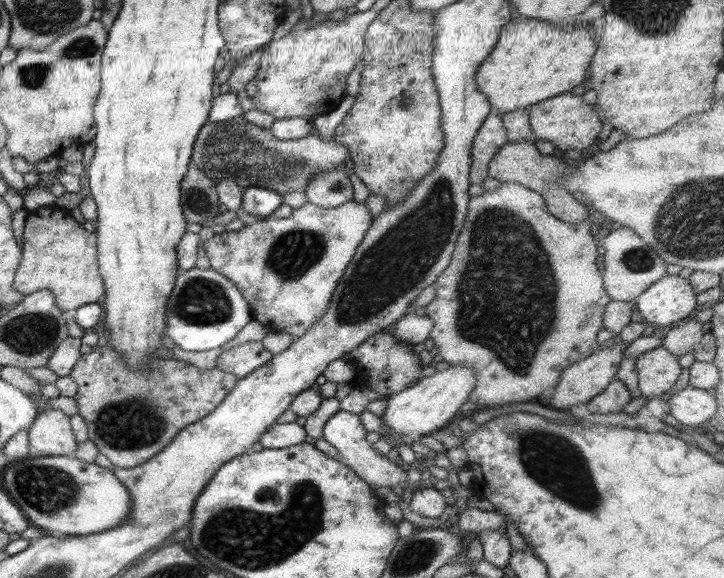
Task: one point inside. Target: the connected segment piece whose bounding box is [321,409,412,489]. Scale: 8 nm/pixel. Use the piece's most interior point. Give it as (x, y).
(344, 431)

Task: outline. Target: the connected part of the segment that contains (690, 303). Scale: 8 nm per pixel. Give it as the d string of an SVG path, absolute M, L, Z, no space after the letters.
M665 275L657 282L648 286L634 300L634 304L637 308L637 312L643 317L643 323L647 326L659 325L667 326L673 325L677 320L681 322L687 320L693 313L695 308L696 294L691 288L691 285L687 282L687 279L679 277L679 275Z

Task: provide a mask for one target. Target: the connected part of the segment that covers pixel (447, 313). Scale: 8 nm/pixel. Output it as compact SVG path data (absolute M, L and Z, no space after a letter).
M515 182L500 183L494 190L482 192L474 198L470 198L467 204L467 212L461 232L459 232L455 244L455 250L451 254L450 264L432 282L435 296L425 307L425 316L433 322L428 338L434 342L435 348L442 360L450 365L465 365L475 371L475 386L471 388L466 408L471 412L477 412L485 407L503 407L503 404L523 403L535 400L545 388L555 386L563 369L571 363L587 358L597 349L597 332L603 328L602 316L605 305L610 300L603 288L601 272L595 266L595 234L591 235L592 222L590 217L585 217L579 223L566 223L551 216L547 212L545 201L539 193L528 190L525 186Z

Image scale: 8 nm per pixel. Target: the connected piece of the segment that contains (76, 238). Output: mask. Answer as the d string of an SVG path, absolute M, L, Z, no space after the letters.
M51 206L28 212L22 231L22 256L11 289L21 296L47 289L53 293L55 304L62 313L96 303L103 296L103 279L99 278L99 266L96 265L95 242L97 237L91 228L77 223L67 209Z

